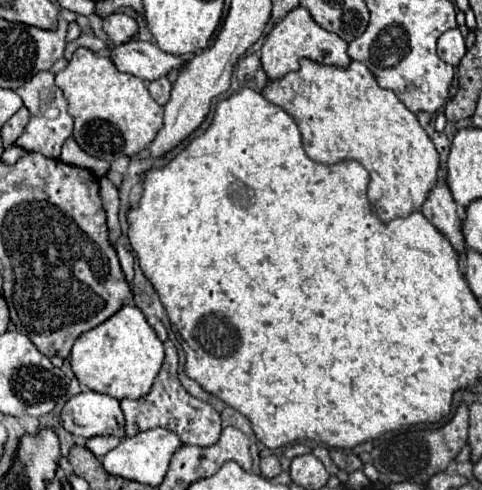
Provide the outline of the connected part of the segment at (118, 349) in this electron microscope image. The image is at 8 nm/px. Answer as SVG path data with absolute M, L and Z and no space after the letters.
M136 305L122 307L112 319L106 319L98 327L80 335L70 353L72 371L84 387L120 401L148 395L162 363L164 345Z

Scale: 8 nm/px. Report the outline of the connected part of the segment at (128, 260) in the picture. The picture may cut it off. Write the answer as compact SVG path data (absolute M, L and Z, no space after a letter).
M118 241L118 243L116 243L116 253L118 253L118 257L120 257L120 265L122 265L122 271L124 271L126 279L132 283L132 279L134 279L134 255L132 255L132 251L128 251L128 249Z

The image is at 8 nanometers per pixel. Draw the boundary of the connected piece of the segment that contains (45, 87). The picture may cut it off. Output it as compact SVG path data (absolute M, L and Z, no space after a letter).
M50 71L36 73L30 81L26 81L22 87L18 87L16 93L22 97L22 101L26 103L28 111L30 111L30 121L28 121L24 133L20 135L20 139L16 141L16 145L24 147L26 151L42 153L48 159L58 159L62 145L72 135L74 119L68 113L68 103L64 99L62 89L54 83L54 73L50 73Z

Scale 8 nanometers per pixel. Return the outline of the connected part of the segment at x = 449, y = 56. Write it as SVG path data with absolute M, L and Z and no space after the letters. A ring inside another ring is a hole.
M450 29L438 39L438 55L446 63L452 63L454 67L460 63L460 59L466 55L466 39L462 37L460 29Z

